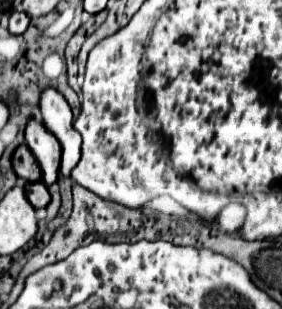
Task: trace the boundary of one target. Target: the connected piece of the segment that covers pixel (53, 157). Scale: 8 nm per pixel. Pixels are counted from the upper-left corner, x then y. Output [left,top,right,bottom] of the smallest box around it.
[24,116,60,186]

